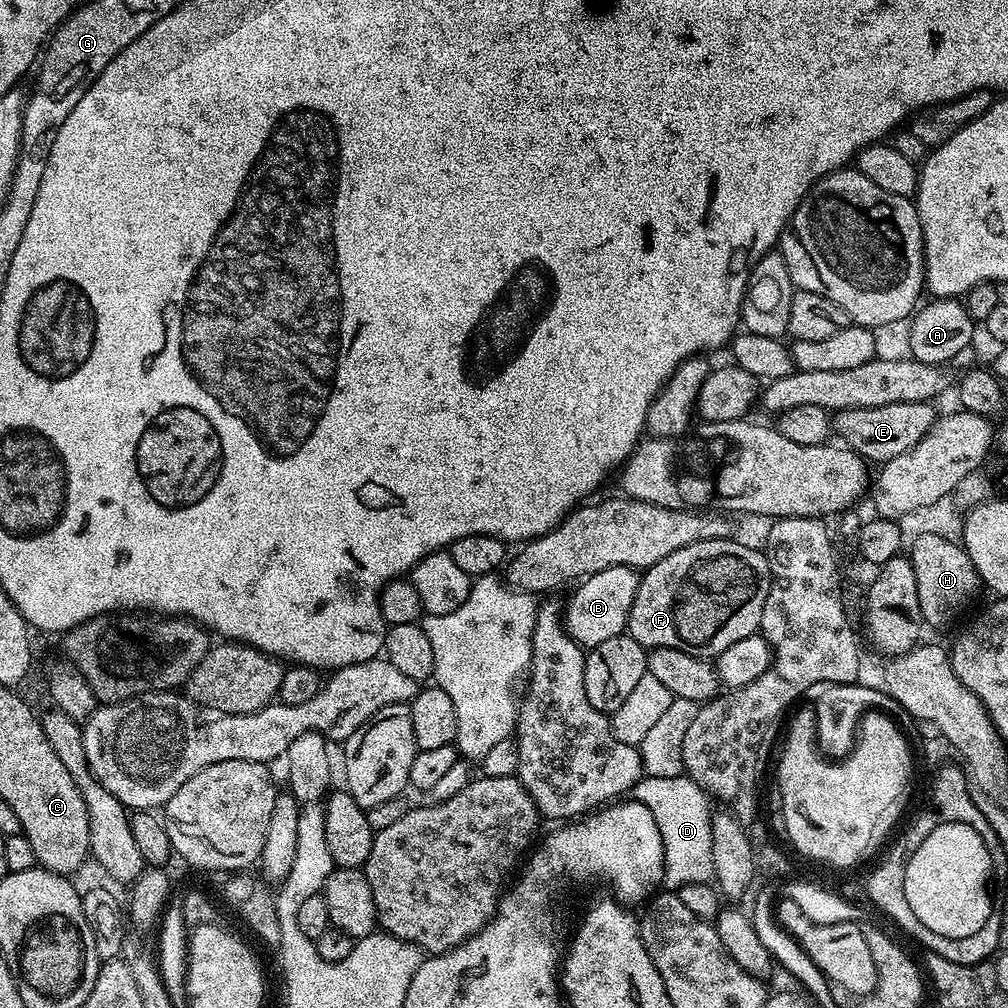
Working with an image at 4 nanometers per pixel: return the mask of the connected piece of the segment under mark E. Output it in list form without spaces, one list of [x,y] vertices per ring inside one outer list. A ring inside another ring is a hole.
[[[927,400],[894,402],[890,406],[873,408],[845,408],[834,416],[834,428],[845,445],[863,456],[865,461],[883,462],[906,454],[930,431],[938,419],[937,405]]]

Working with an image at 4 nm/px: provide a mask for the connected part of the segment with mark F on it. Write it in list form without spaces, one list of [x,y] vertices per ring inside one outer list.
[[[736,538],[703,540],[682,546],[682,550],[666,554],[662,562],[650,566],[641,575],[638,594],[634,594],[634,606],[630,606],[627,635],[635,638],[646,650],[673,648],[705,658],[721,656],[726,646],[734,646],[734,642],[742,642],[742,638],[760,632],[760,619],[771,585],[768,556],[755,552],[748,544],[739,544]]]

